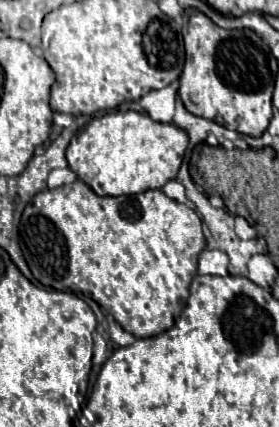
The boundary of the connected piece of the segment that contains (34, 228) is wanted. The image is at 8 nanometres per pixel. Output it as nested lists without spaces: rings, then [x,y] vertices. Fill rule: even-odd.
[[[81,180],[39,192],[23,212],[21,240],[29,270],[43,286],[93,298],[103,312],[111,314],[135,338],[157,336],[175,324],[189,298],[189,284],[197,274],[197,256],[205,248],[197,212],[167,198],[161,190],[101,198]]]

